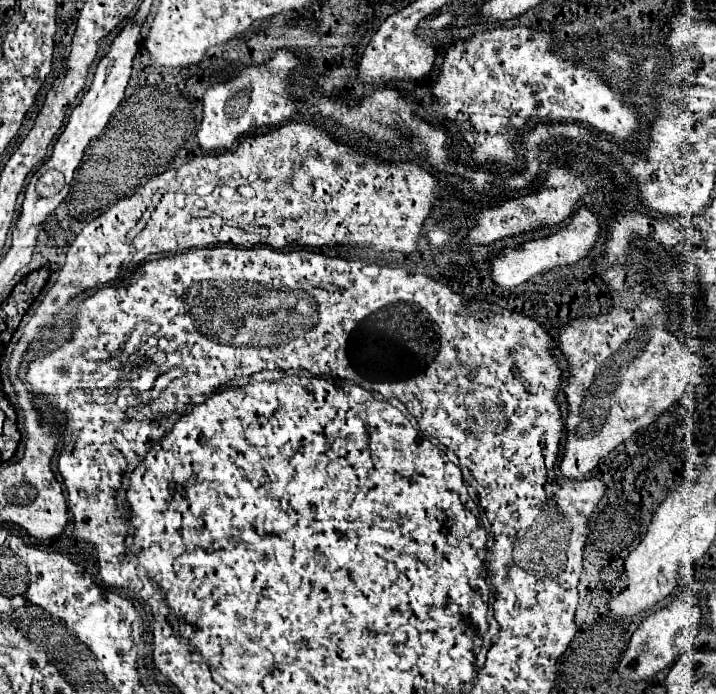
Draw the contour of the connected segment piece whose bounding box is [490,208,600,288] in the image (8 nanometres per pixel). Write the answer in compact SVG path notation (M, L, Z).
M580 208L568 222L566 228L558 230L556 234L552 236L546 236L546 238L540 238L540 240L530 240L518 248L506 248L500 256L496 256L492 262L490 262L490 274L492 274L492 280L498 284L498 286L504 286L504 288L514 288L526 280L530 280L532 276L536 274L544 274L544 272L550 272L552 268L556 266L570 266L570 264L576 264L580 262L582 258L588 256L588 252L592 250L596 238L598 238L598 232L600 232L600 222L596 218L596 214L592 214L588 208Z

